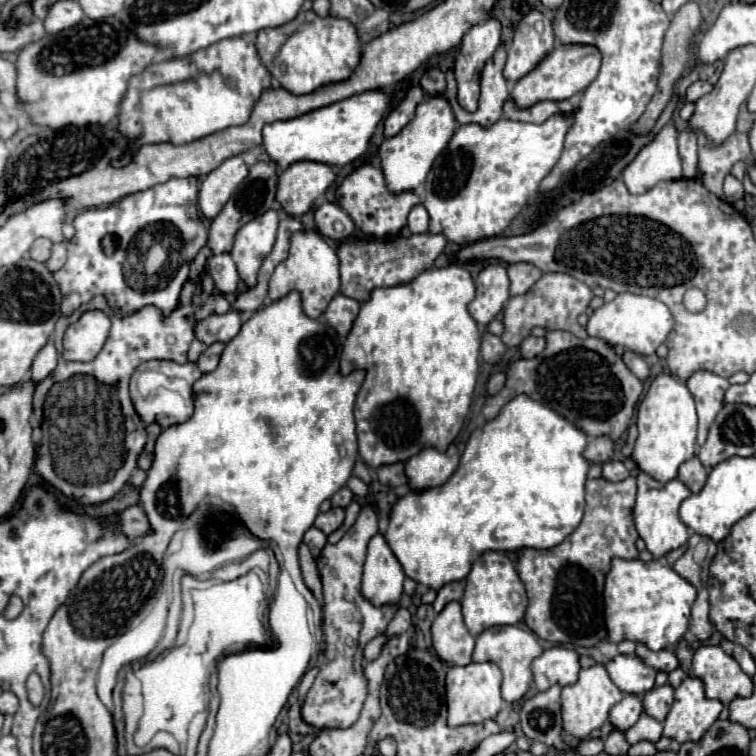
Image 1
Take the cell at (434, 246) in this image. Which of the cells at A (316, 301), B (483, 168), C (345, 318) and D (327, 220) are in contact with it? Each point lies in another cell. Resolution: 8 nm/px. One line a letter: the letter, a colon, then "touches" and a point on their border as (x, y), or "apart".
A: touches (339, 268)
B: touches (439, 233)
C: touches (350, 297)
D: touches (346, 240)

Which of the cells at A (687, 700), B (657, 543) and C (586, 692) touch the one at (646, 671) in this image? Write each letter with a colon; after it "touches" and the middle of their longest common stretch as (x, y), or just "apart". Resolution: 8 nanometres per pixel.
A: apart
B: apart
C: touches (612, 679)

